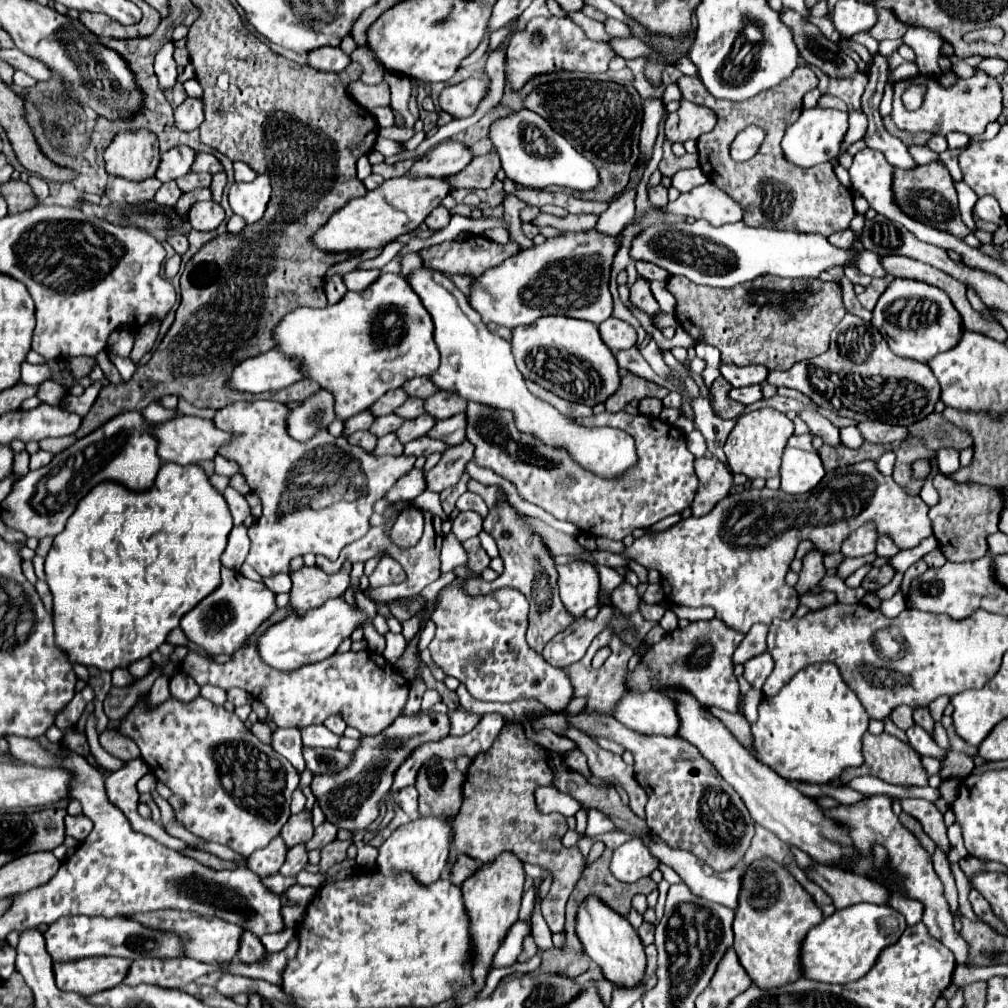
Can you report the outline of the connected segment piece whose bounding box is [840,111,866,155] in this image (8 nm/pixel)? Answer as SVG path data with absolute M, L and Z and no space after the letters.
M862 111L850 113L850 127L848 127L846 137L844 137L842 145L840 145L840 155L846 153L848 147L850 147L854 141L862 139L864 133L866 133L866 115L862 115Z

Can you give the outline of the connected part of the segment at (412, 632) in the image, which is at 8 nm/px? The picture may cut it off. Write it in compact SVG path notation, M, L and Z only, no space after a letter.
M416 613L414 617L402 623L402 627L403 627L402 634L404 635L407 644L416 636L416 633L418 633L419 631L418 630L418 627L420 625L419 618L420 616L418 615L418 613Z

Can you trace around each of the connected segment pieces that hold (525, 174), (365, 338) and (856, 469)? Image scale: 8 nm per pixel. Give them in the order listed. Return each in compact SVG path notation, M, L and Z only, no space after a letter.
M520 109L496 119L490 125L488 137L494 143L496 153L500 155L506 177L514 183L536 189L548 185L564 185L578 191L588 191L598 185L596 167L584 155L574 151L574 147L562 135L558 135L540 115L530 109Z
M384 273L364 291L348 291L338 303L316 309L298 307L282 317L274 327L276 349L290 359L300 361L300 371L306 379L320 383L334 395L334 413L340 421L368 409L386 391L402 387L406 381L422 375L432 375L440 365L440 353L434 343L434 325L430 313L422 307L422 301L406 285L402 275Z
M860 461L848 467L840 467L828 471L824 479L814 487L814 491L802 495L790 495L790 521L784 515L780 503L786 499L782 491L754 491L746 489L744 493L732 493L716 503L716 507L702 517L688 517L666 531L648 533L636 539L622 555L614 555L608 551L586 551L573 537L559 531L552 532L553 553L557 555L571 555L588 553L600 565L606 567L624 567L626 559L634 559L646 569L656 569L660 573L660 585L664 595L670 603L686 605L686 607L714 607L716 617L736 629L738 633L746 635L754 623L770 625L774 619L790 619L798 607L798 593L796 589L784 583L784 575L790 569L794 559L796 547L802 539L810 539L818 551L830 555L838 553L842 539L850 535L850 531L858 529L866 521L876 521L878 533L888 533L900 549L916 547L922 539L932 535L932 523L928 519L928 505L920 499L920 495L910 495L906 487L900 487L892 477L882 475L876 467L876 461Z

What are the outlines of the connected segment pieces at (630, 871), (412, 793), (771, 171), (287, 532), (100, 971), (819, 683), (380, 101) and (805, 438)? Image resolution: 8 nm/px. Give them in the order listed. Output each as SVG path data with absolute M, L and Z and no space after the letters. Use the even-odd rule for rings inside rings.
M634 837L614 851L610 871L614 873L616 879L624 883L634 883L640 877L650 875L658 865L660 861L654 855L650 855L650 849L646 847L646 843Z
M404 787L394 795L394 801L402 807L402 811L410 817L416 819L418 817L418 791L414 787Z
M796 67L794 73L778 83L776 87L770 87L746 101L734 103L726 99L716 99L708 93L708 89L702 85L696 77L680 77L678 87L682 91L682 99L688 99L692 103L704 105L712 109L718 117L718 123L714 131L698 137L698 155L700 155L700 167L706 171L706 177L718 185L722 191L726 191L736 203L742 205L744 217L742 223L750 227L768 227L768 229L790 229L798 233L818 233L824 237L830 237L836 231L848 229L850 221L856 217L854 209L854 195L848 187L844 187L838 177L834 175L834 169L830 163L820 163L810 169L794 167L792 163L786 163L780 141L784 137L784 131L788 129L788 123L792 125L800 113L802 113L802 97L816 89L818 79L810 67ZM746 127L760 127L766 131L766 141L760 145L758 153L750 161L734 161L730 157L730 145L736 139L736 135Z
M238 401L214 417L222 431L238 433L238 439L222 447L220 455L240 465L240 473L262 501L262 517L248 529L252 549L246 557L246 563L262 577L290 571L290 559L304 553L320 553L334 561L346 545L368 533L374 503L416 461L414 455L378 457L360 445L350 445L348 437L330 435L328 429L300 443L288 433L288 413L290 409L280 401Z
M88 957L68 963L54 963L54 975L62 991L74 991L84 997L122 983L130 965L132 959L124 957Z
M834 663L802 669L782 691L760 703L760 717L752 725L758 759L778 775L794 781L830 783L842 769L862 765L860 739L868 729L868 713L844 683Z
M354 81L348 87L348 95L364 105L368 111L376 109L376 107L388 107L388 97L390 97L390 87L386 81L382 81L380 85L364 85L362 81Z
M792 435L788 439L788 447L796 447L796 449L804 449L804 451L812 451L812 435Z

